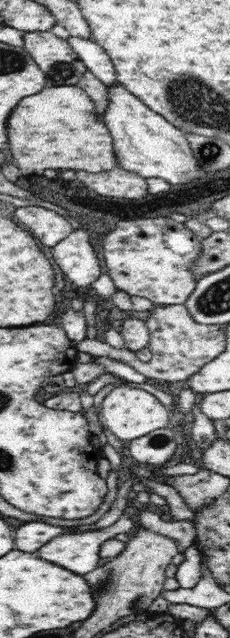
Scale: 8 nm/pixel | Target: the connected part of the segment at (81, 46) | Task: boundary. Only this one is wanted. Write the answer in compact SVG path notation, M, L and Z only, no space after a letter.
M70 36L67 40L77 56L84 62L87 70L101 80L107 88L119 84L116 80L115 65L104 48L91 38Z

